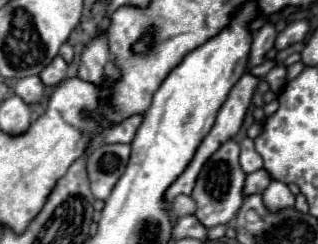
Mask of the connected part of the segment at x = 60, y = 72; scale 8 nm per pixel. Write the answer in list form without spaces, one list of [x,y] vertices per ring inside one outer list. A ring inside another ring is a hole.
[[[55,56],[53,62],[39,74],[45,86],[57,86],[61,80],[65,80],[67,74],[67,62],[63,56]]]

